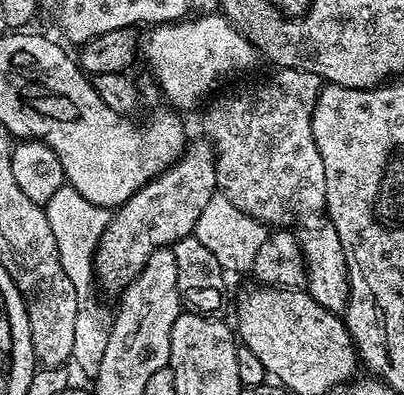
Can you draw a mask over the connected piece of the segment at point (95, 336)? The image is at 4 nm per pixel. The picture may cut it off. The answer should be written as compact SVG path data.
M64 184L45 206L48 227L52 227L52 239L56 239L56 251L60 255L60 265L64 267L64 275L72 279L72 287L76 287L78 310L76 311L76 343L72 343L72 361L78 364L90 379L98 376L100 359L104 359L104 347L108 347L108 335L112 324L111 310L106 310L98 302L94 294L96 278L94 276L94 256L100 243L100 235L108 227L111 210L100 207L96 203L88 203L80 191L71 185Z

